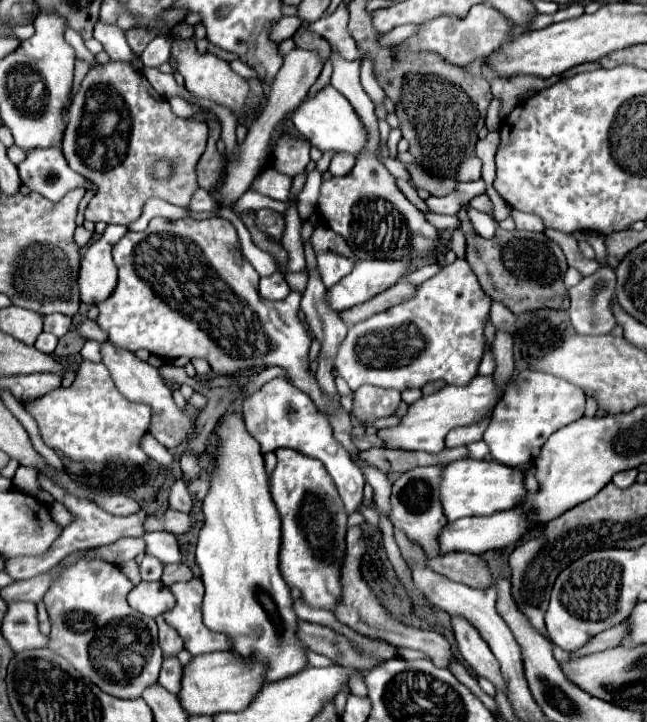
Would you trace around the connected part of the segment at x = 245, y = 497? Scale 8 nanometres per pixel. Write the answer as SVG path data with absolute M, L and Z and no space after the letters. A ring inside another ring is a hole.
M227 415L215 433L219 433L221 443L213 453L215 469L211 475L211 489L203 499L205 525L199 531L197 541L197 563L201 567L201 581L205 585L203 623L211 631L225 633L231 639L233 653L239 653L243 659L261 663L265 667L265 683L275 683L309 667L307 647L303 647L295 635L295 623L299 623L299 619L293 611L291 591L279 571L281 521L269 493L259 443L255 443L255 439L249 435L243 419L239 415Z

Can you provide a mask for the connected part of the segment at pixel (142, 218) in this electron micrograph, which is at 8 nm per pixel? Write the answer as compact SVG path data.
M151 197L151 199L147 199L147 203L143 205L143 211L141 211L137 223L131 223L127 229L129 229L129 231L145 231L147 223L149 223L153 217L165 217L165 219L175 221L175 219L187 217L187 209L181 209L181 207L177 207L177 205L171 205L171 203L167 203L167 201L159 199L159 197Z

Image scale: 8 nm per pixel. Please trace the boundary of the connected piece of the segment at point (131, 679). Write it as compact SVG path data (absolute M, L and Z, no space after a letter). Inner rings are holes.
M93 559L77 561L75 565L67 567L43 597L51 621L51 635L47 647L57 655L63 655L79 673L87 675L101 691L121 699L141 697L143 689L157 681L163 661L155 621L151 617L139 615L139 611L127 605L127 593L131 589L131 579L127 579L127 575L123 575L117 565Z

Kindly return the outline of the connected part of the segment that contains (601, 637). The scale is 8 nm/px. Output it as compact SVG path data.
M625 623L615 625L615 627L611 627L611 629L607 629L607 631L599 633L599 635L595 635L579 651L573 651L571 657L583 657L583 655L591 655L595 651L605 651L609 647L615 647L625 639L625 633L627 633L627 625Z

